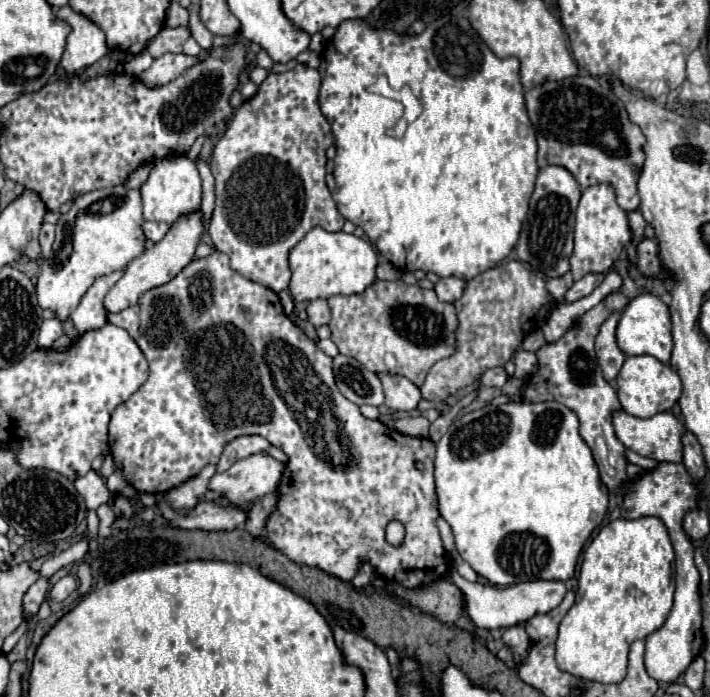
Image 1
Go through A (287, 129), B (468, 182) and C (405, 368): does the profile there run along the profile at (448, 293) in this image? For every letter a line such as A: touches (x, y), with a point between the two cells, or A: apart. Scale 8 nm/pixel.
A: apart
B: touches (453, 277)
C: touches (440, 299)

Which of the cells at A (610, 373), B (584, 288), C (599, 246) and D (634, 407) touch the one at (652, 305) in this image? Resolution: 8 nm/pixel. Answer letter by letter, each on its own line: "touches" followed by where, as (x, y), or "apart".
A: touches (615, 336)
B: apart
C: apart
D: touches (649, 355)

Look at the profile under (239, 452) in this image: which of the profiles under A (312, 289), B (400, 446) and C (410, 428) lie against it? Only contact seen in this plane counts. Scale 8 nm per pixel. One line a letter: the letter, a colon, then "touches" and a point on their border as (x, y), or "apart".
A: apart
B: touches (238, 437)
C: apart

